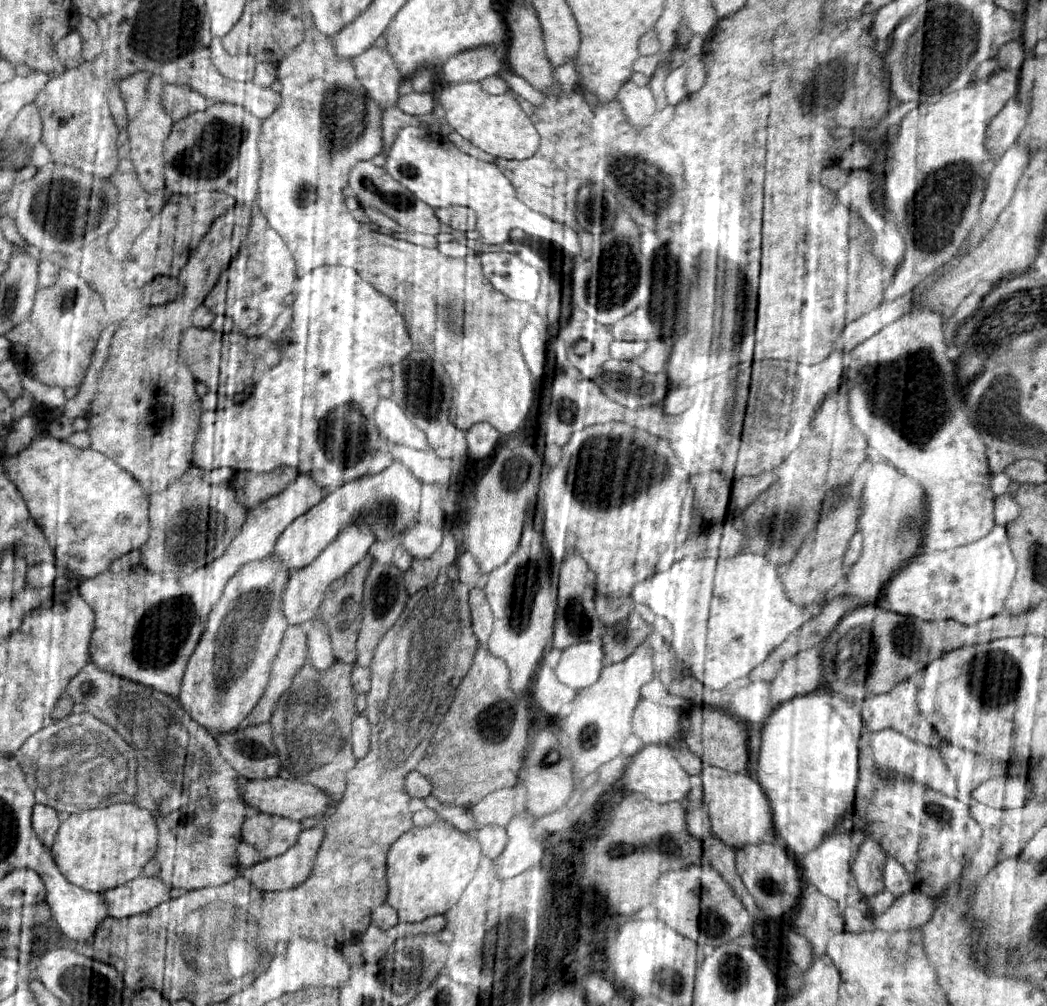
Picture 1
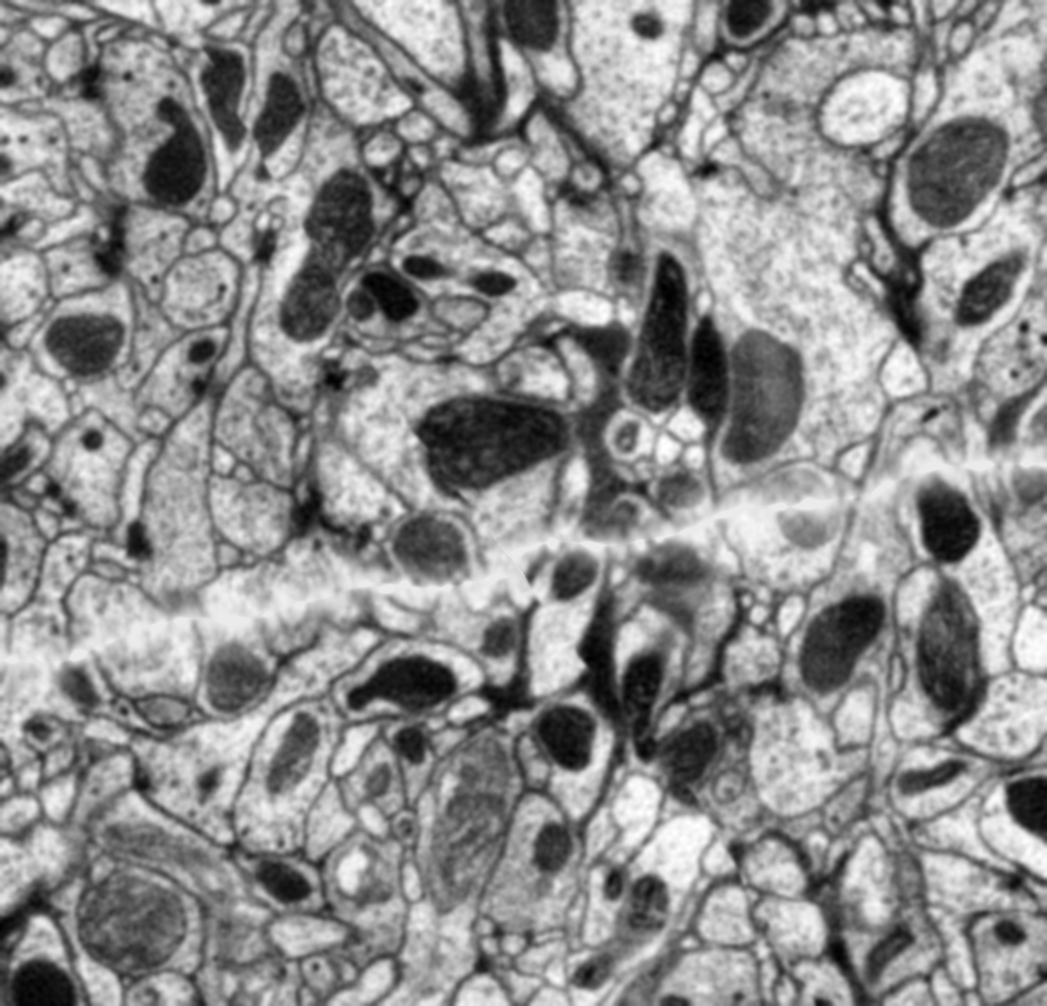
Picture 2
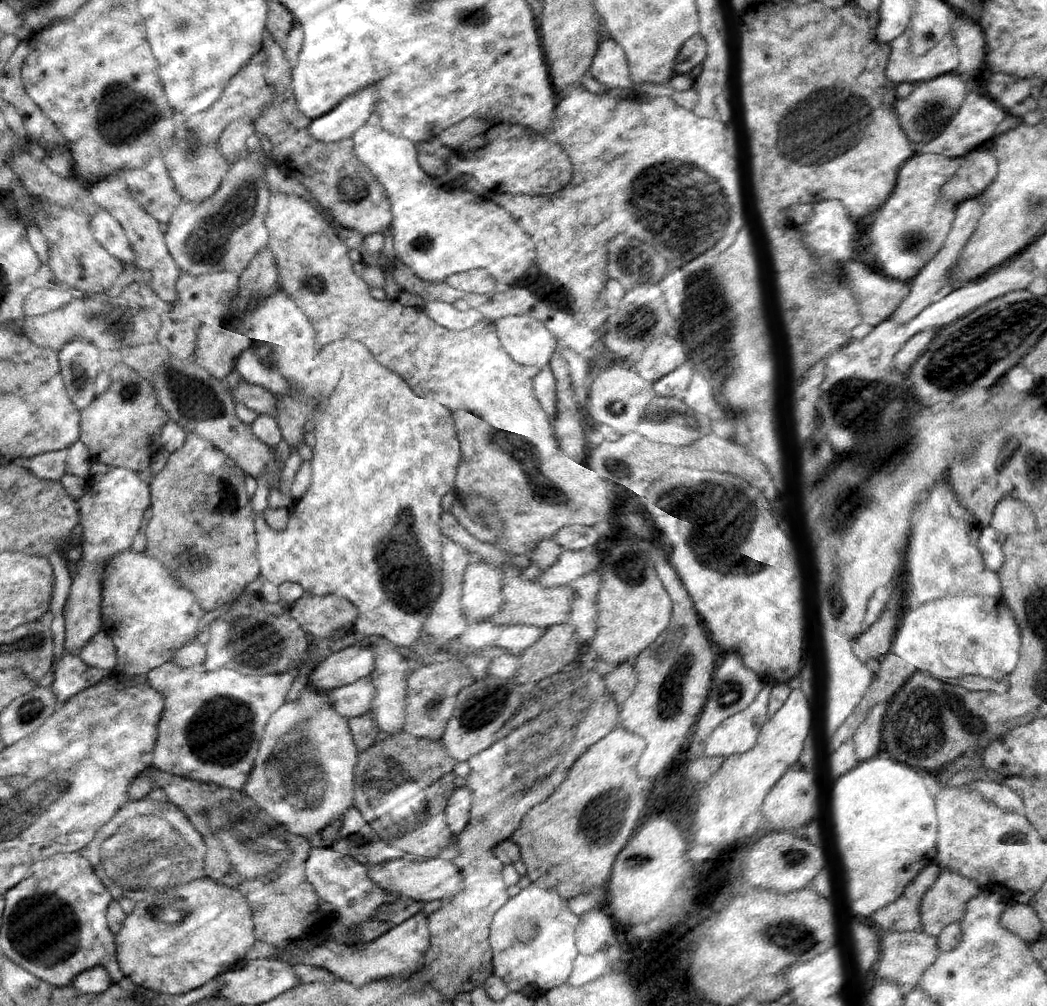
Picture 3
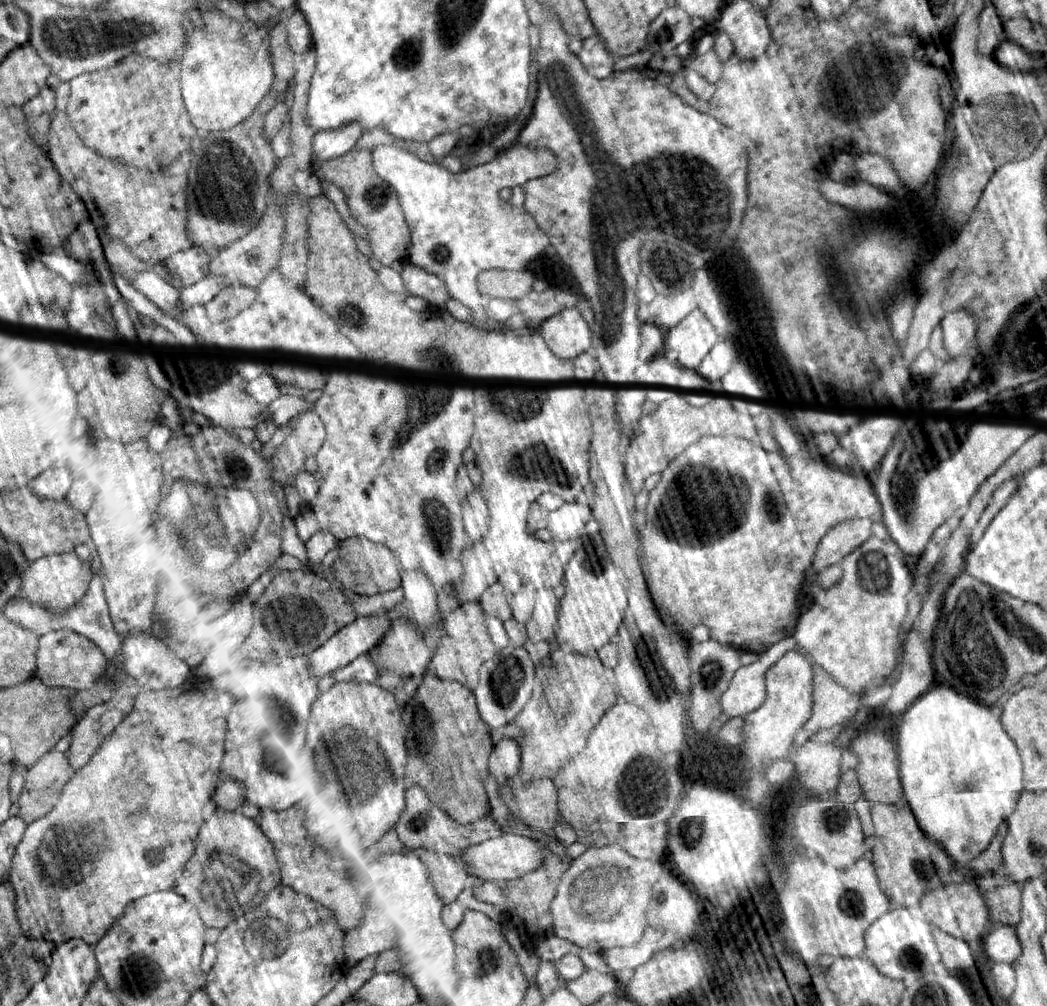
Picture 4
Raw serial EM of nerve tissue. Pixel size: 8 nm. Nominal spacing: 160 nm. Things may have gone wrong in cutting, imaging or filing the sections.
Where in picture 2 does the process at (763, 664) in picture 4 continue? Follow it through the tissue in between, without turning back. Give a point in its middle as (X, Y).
(636, 807)

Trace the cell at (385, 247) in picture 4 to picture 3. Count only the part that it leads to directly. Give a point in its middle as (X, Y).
(530, 451)

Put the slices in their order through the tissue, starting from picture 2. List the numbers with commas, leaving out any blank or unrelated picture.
2, 1, 3, 4

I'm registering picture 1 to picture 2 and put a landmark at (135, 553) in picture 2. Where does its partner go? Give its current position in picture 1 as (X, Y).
(104, 417)

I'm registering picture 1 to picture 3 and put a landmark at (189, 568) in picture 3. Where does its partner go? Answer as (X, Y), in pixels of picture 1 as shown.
(121, 472)

